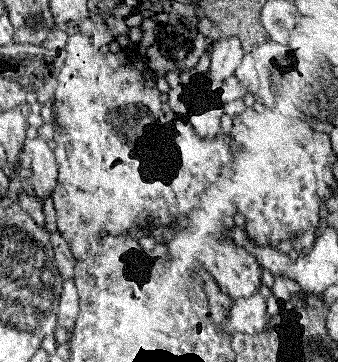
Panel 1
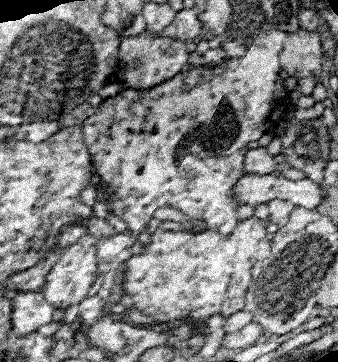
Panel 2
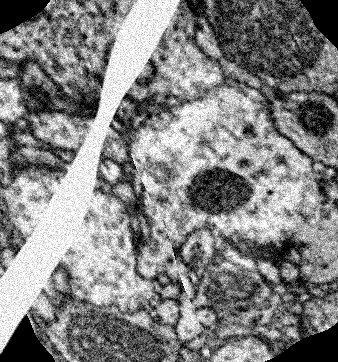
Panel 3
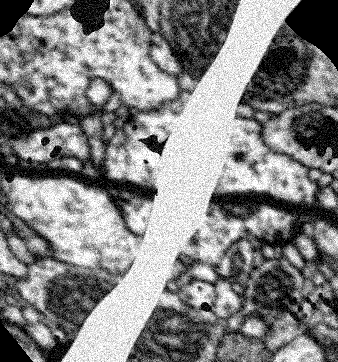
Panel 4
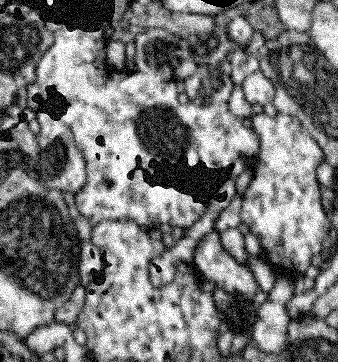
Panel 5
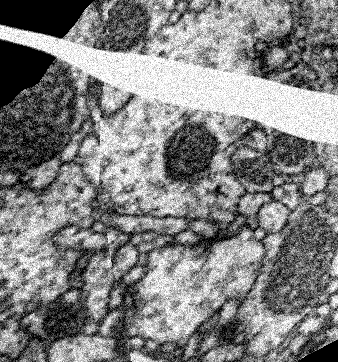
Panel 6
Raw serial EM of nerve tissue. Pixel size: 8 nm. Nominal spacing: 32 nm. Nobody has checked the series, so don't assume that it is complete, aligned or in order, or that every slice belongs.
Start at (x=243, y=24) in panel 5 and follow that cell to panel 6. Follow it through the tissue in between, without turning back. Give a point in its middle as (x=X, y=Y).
(x=315, y=181)

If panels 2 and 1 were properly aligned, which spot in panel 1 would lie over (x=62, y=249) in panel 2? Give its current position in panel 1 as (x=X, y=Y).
(x=197, y=264)

